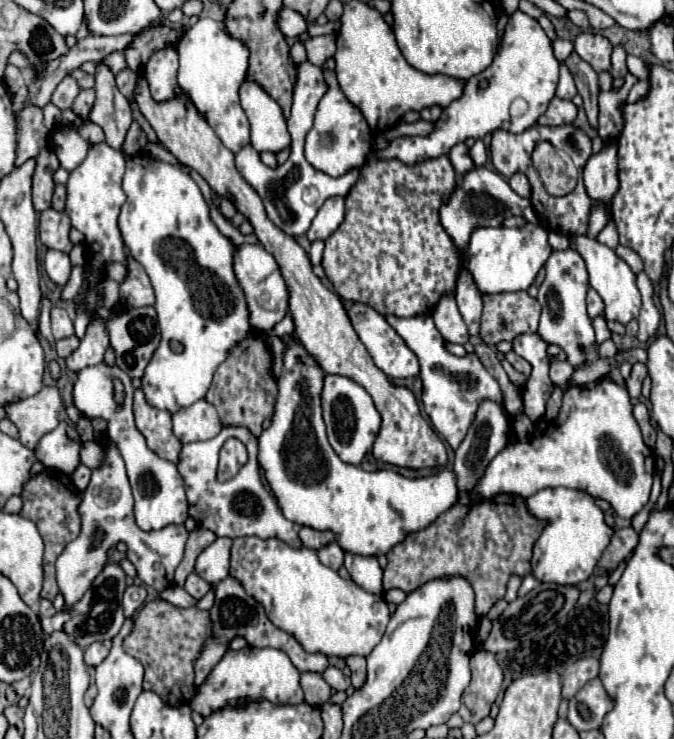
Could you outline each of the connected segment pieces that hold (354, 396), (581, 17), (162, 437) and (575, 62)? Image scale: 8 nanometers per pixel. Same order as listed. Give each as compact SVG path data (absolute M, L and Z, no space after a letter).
M327 375L325 385L323 385L323 419L327 425L327 435L329 443L335 449L335 453L351 465L359 465L365 453L371 449L375 435L381 427L381 415L377 413L371 395L357 385L355 381L339 375Z
M579 9L567 11L567 19L569 19L573 25L577 25L579 29L583 29L583 31L589 29L589 19L587 19L587 13L585 13L585 11L579 11Z
M141 389L135 391L133 411L135 411L137 429L145 435L149 449L153 449L163 459L177 463L179 451L181 451L181 441L173 435L171 413L149 405Z
M575 53L565 61L567 67L571 69L579 95L583 97L583 109L587 113L589 125L593 129L597 129L597 117L599 117L599 101L597 101L597 93L599 93L599 77L597 73L591 69L589 63L581 61Z

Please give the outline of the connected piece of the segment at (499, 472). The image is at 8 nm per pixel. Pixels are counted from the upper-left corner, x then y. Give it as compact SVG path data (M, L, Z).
M599 379L593 385L595 389L585 389L587 385L567 389L563 397L563 407L559 415L553 419L553 425L549 423L549 427L537 439L533 437L527 443L513 441L501 453L497 453L497 457L487 465L477 485L469 491L471 501L483 501L499 493L521 495L527 499L541 489L571 487L581 489L595 499L605 499L607 503L611 503L619 517L631 519L633 515L637 515L649 501L655 469L647 469L647 457L651 457L653 451L643 443L639 425L631 413L631 399L627 389L605 379Z

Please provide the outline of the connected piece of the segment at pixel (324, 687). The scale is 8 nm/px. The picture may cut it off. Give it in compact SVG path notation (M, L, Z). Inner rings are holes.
M301 673L301 687L305 693L305 701L309 705L321 707L331 697L331 693L329 693L331 687L323 681L323 677L319 673Z

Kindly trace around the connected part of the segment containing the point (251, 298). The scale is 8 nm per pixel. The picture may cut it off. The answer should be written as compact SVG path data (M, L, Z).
M243 243L235 251L233 271L245 293L245 301L249 305L251 327L257 327L263 331L273 329L273 325L279 323L287 313L287 289L285 289L285 281L279 273L279 267L277 267L273 255L269 255L261 245Z

